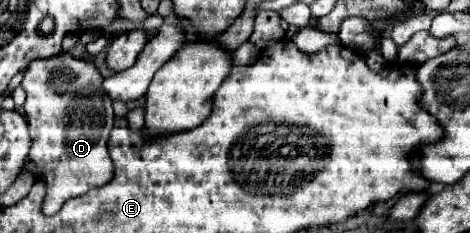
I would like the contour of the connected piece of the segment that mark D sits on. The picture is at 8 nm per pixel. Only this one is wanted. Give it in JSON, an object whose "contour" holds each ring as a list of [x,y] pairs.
{"contour":[[[36,59],[28,65],[24,79],[22,79],[22,89],[26,91],[26,103],[24,103],[24,117],[30,129],[30,161],[36,165],[38,177],[46,183],[46,197],[42,203],[42,213],[54,215],[60,211],[60,207],[72,199],[78,197],[94,187],[100,187],[108,183],[114,177],[114,165],[108,155],[108,135],[112,131],[112,121],[114,121],[114,111],[112,111],[112,101],[106,95],[102,87],[102,77],[96,71],[94,63],[90,61],[74,61],[76,69],[66,69],[66,91],[56,91],[64,79],[60,73],[56,73],[60,63],[58,59]]]}

